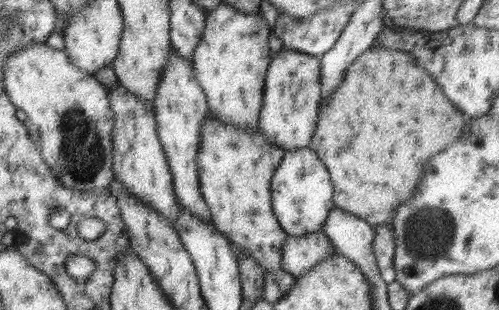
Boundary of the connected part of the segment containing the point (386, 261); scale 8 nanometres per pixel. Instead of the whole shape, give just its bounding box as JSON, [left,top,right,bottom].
[371,225,396,285]

